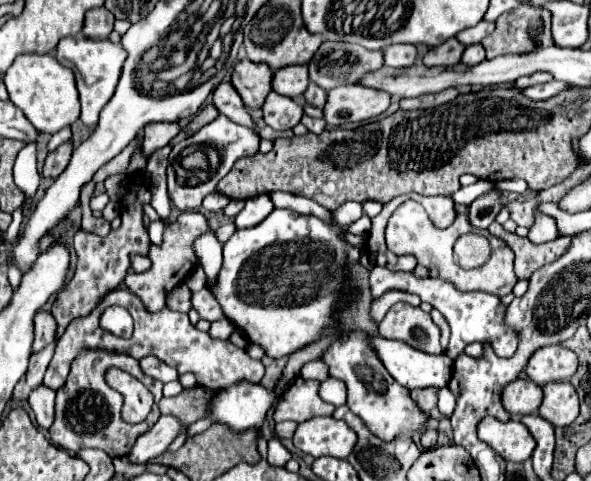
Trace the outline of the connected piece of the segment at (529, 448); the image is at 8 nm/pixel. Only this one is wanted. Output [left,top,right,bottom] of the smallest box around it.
[478,416,534,462]

